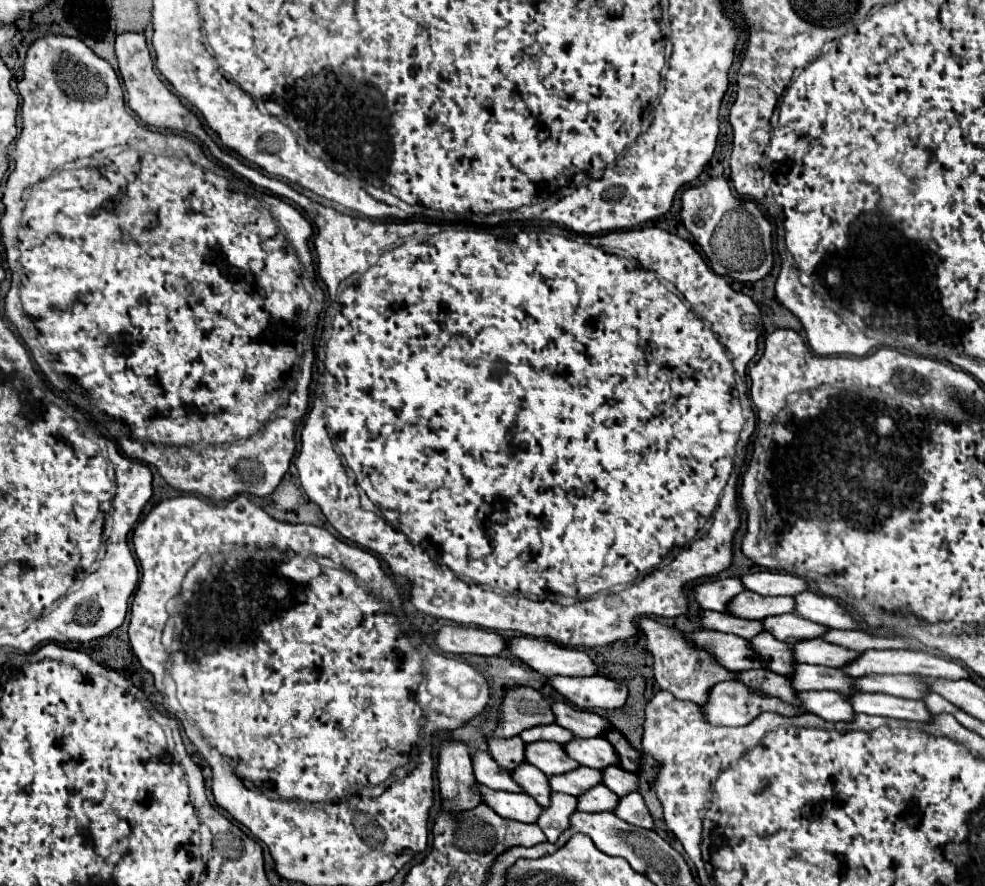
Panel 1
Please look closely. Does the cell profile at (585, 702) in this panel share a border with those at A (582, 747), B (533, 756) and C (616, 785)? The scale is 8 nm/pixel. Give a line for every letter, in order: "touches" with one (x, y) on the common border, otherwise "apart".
A: apart
B: apart
C: apart

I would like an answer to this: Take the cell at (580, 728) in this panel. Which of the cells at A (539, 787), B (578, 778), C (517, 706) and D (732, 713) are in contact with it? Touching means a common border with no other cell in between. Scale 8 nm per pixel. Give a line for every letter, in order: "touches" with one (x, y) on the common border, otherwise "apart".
A: apart
B: apart
C: touches (553, 711)
D: apart

